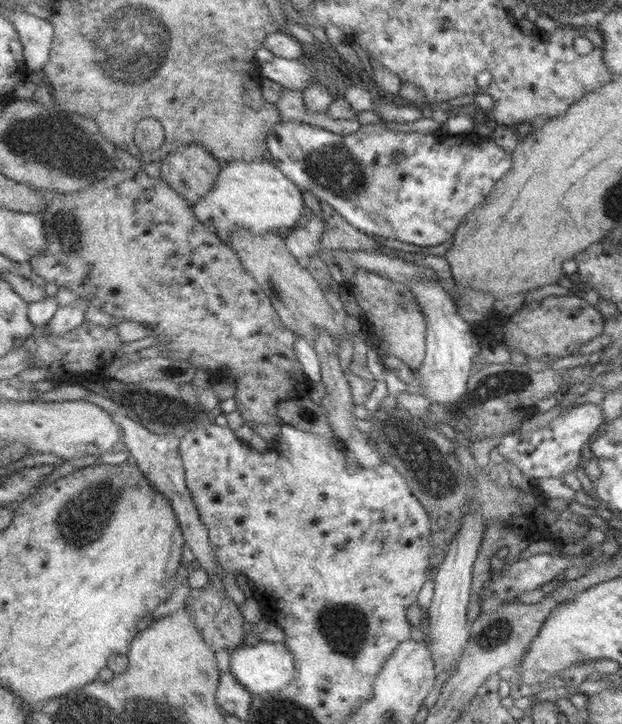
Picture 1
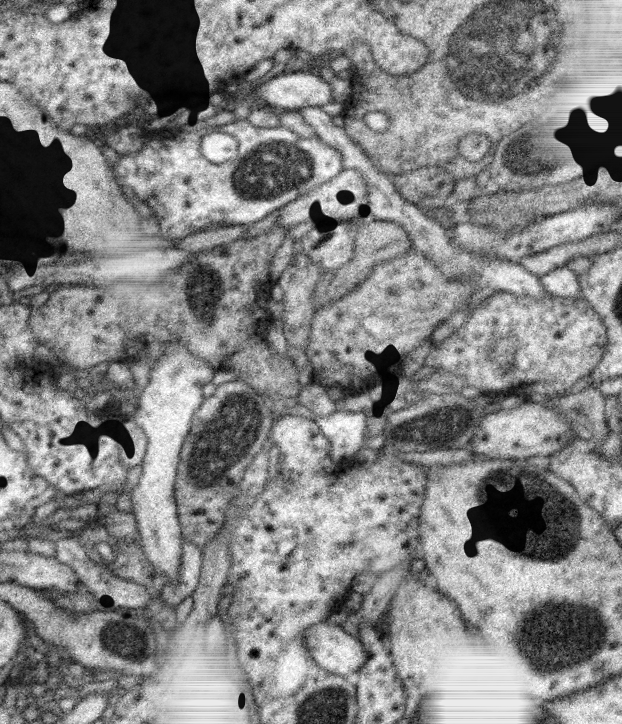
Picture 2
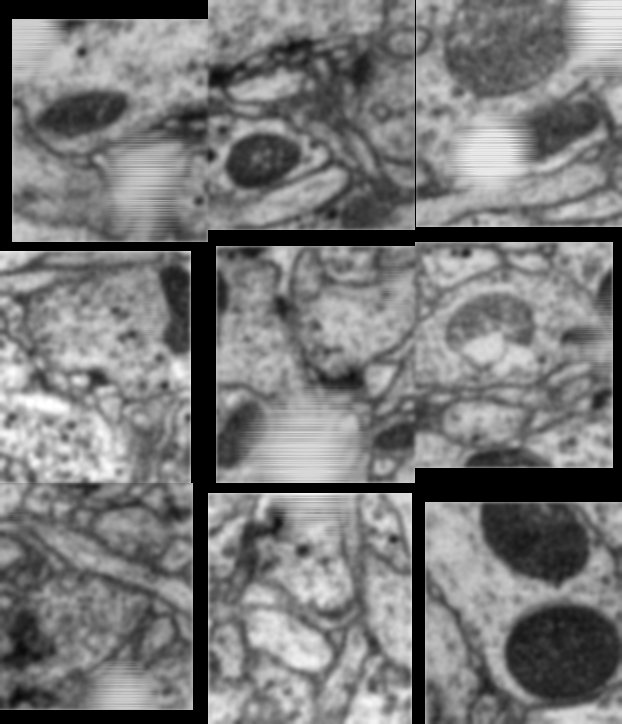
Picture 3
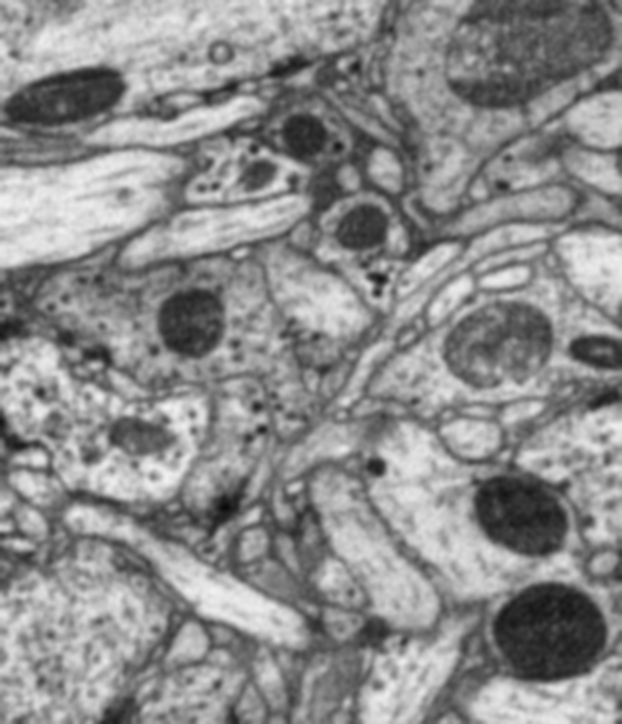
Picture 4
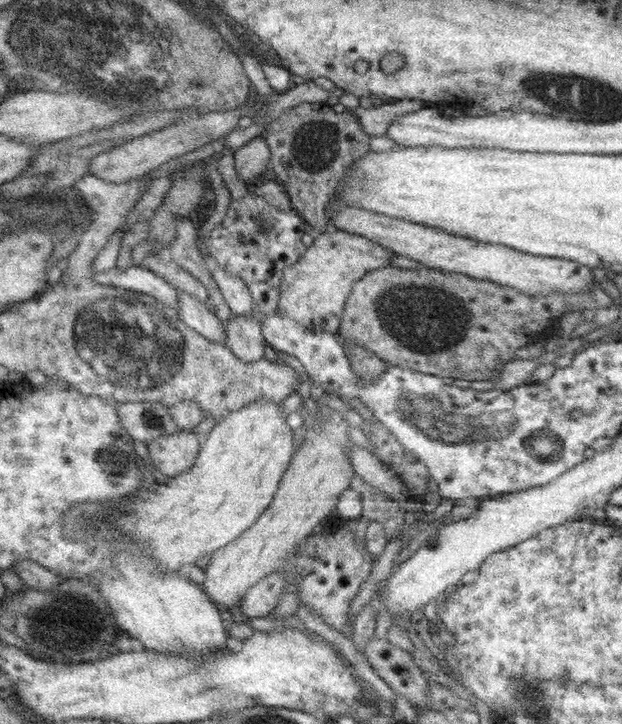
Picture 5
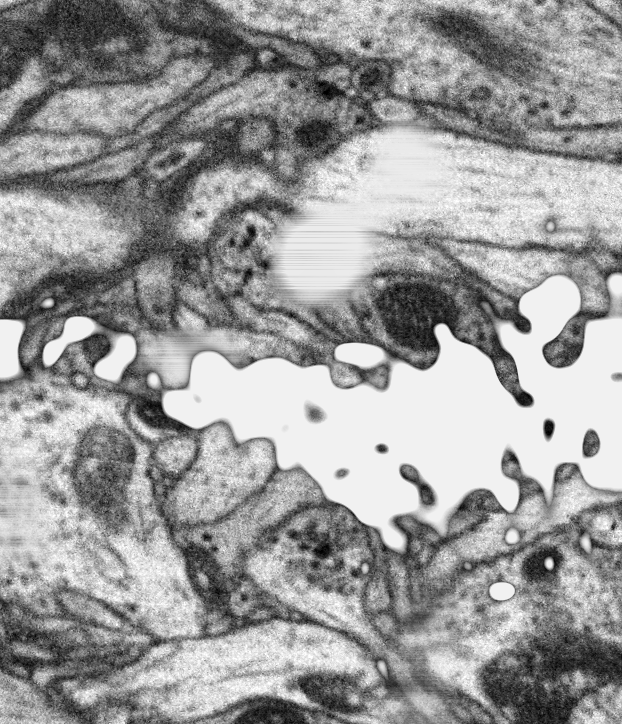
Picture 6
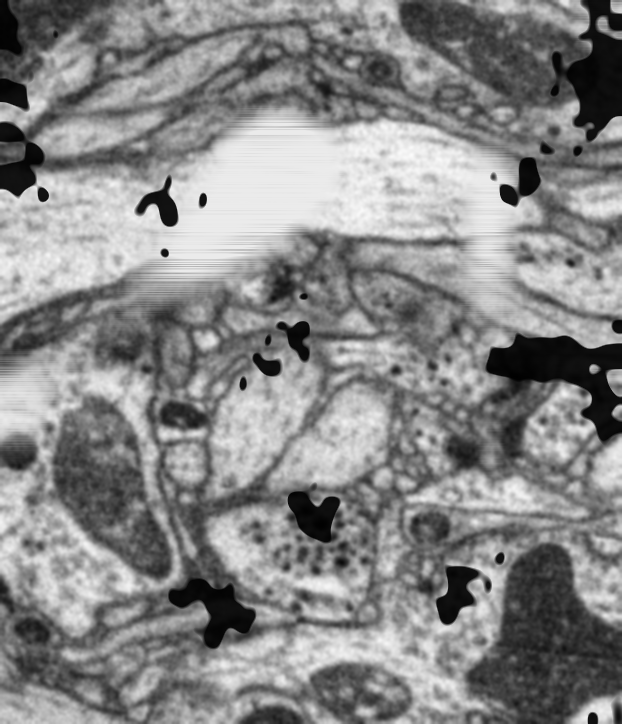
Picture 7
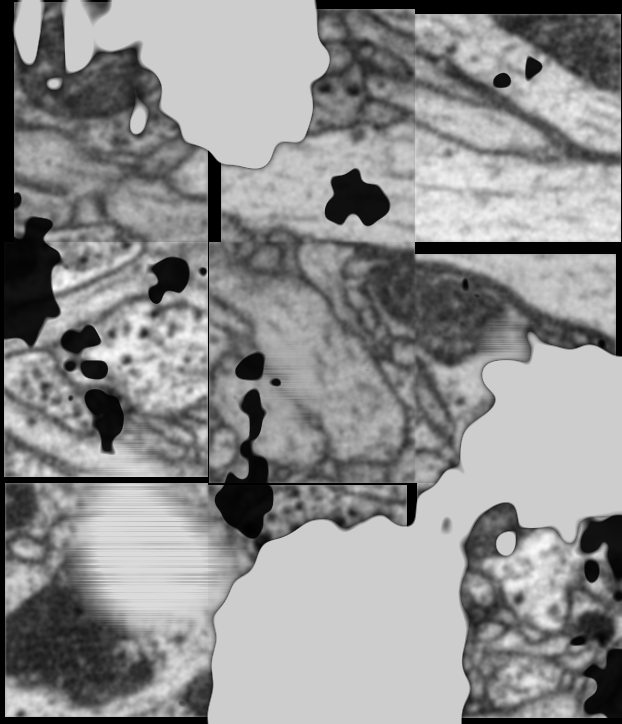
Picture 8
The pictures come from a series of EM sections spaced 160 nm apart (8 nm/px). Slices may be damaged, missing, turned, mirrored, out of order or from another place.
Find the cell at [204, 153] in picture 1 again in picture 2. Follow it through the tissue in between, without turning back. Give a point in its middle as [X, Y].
[430, 186]

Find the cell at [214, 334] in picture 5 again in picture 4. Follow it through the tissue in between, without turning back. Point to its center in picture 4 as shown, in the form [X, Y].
[457, 291]

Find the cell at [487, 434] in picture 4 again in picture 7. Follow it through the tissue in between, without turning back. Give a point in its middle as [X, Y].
[187, 463]

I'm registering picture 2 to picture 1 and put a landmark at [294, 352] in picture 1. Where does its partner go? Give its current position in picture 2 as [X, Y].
[331, 350]

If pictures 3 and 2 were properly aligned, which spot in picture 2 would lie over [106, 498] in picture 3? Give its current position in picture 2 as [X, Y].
[120, 513]

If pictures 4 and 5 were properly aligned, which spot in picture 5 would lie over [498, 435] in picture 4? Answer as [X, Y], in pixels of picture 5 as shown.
[131, 442]

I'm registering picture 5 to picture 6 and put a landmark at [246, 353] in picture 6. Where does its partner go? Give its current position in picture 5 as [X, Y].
[254, 353]

